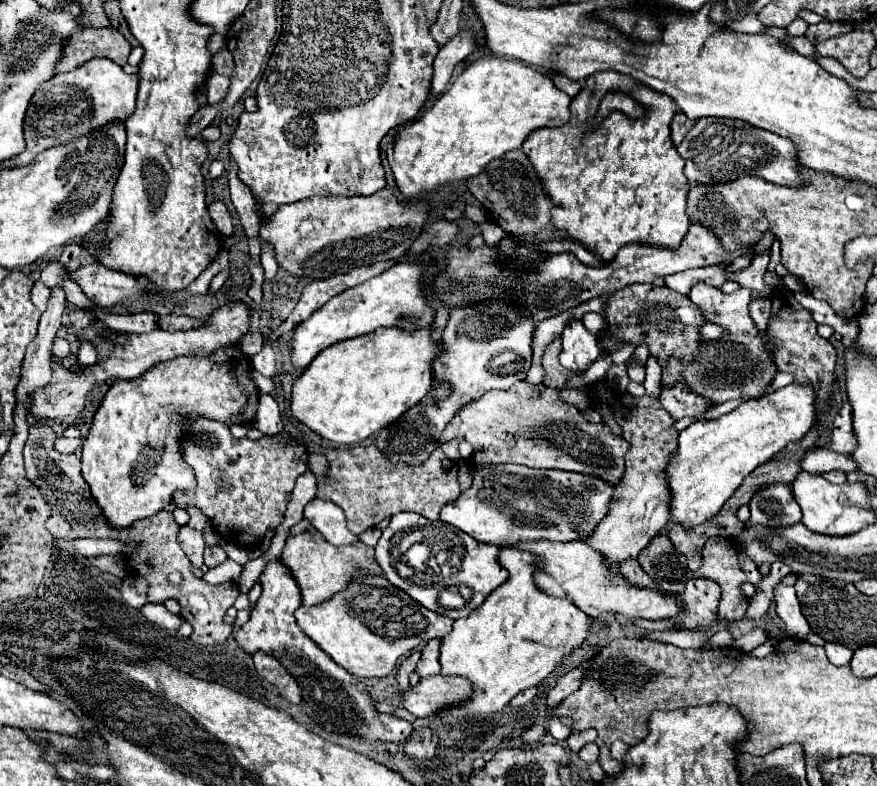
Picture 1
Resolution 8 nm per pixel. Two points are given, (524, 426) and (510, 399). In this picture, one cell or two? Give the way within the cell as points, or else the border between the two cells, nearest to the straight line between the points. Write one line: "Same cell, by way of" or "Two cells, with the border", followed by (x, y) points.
Same cell, by way of (518, 412)

